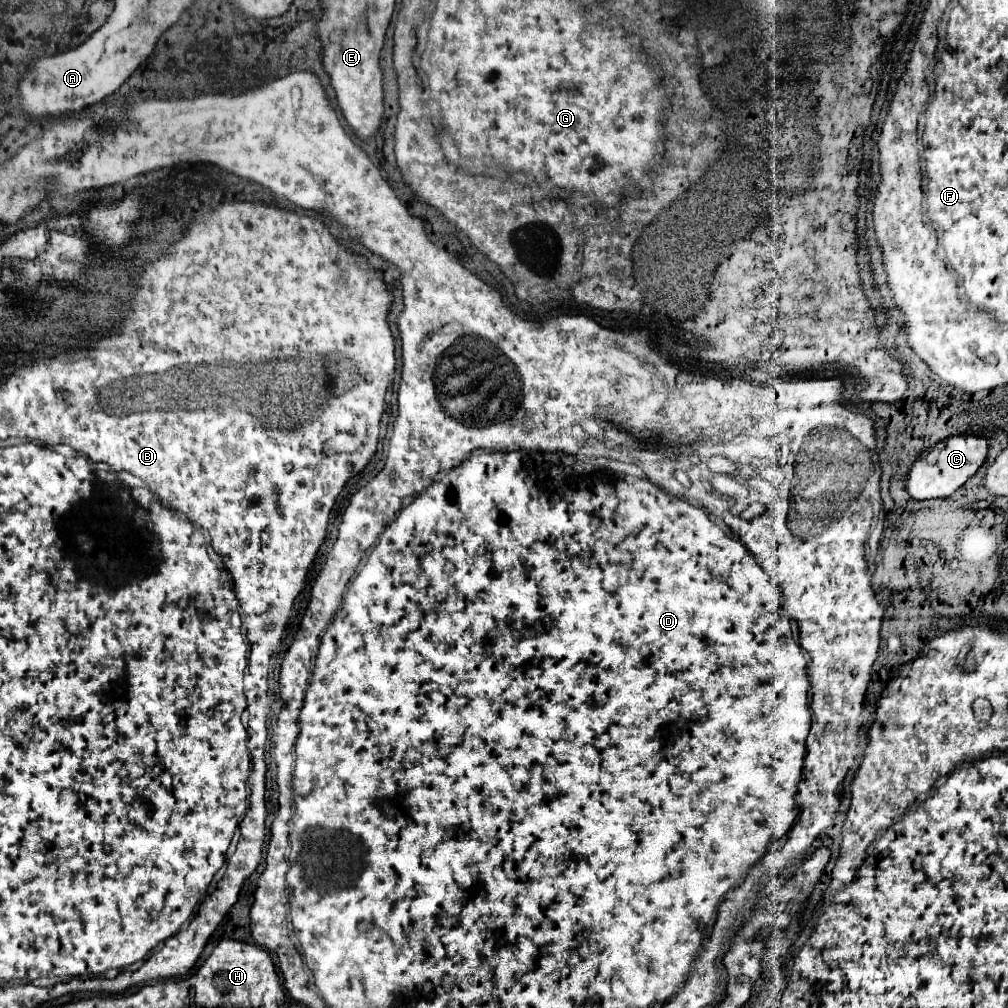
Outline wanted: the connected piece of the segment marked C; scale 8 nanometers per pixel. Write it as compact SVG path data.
M954 435L932 449L924 451L922 461L916 461L908 473L906 489L914 499L936 499L936 497L950 497L958 487L962 487L986 461L988 457L988 439L974 437L974 435Z

